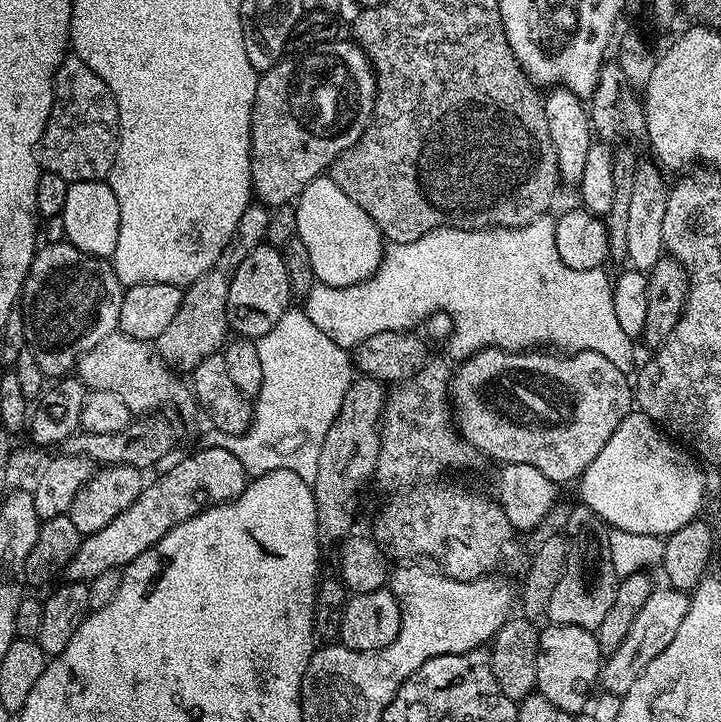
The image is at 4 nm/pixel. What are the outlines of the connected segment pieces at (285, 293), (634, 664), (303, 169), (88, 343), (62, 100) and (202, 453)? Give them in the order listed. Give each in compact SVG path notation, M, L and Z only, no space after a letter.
M261 242L238 262L230 294L226 298L226 318L229 329L240 338L259 338L268 333L278 321L285 319L288 303L294 297L290 290L290 274L286 270L284 253L279 247Z
M657 587L650 594L650 598L646 598L642 610L638 610L638 618L634 618L634 622L631 623L622 646L607 653L598 681L604 692L613 692L615 696L622 698L630 690L630 686L634 686L642 670L646 670L646 666L650 666L650 662L654 662L654 658L658 658L658 654L662 654L662 650L670 646L670 642L674 642L674 634L678 634L678 626L682 626L682 618L686 618L690 596L677 588L663 587Z
M337 38L331 41L331 48L332 53L324 52L328 50L308 50L303 54L296 54L293 60L285 58L277 62L270 70L259 73L256 82L256 93L254 94L254 106L252 107L252 191L255 199L269 209L273 210L283 204L291 204L299 198L306 190L306 186L310 186L310 182L314 182L319 176L325 175L343 152L350 150L350 146L354 146L360 141L362 134L374 119L376 110L376 73L367 52L359 44L348 38L345 38L345 40Z
M67 242L37 247L18 304L24 314L27 347L34 354L45 377L67 377L75 369L82 354L98 346L98 342L102 342L102 338L111 332L117 331L124 290L125 285L116 277L116 271L107 259L86 254Z
M69 54L58 66L50 118L40 139L38 159L45 172L58 174L69 184L87 180L107 180L116 161L120 137L118 106L110 86L75 56Z
M200 446L197 452L180 460L169 472L164 472L156 481L145 483L142 494L110 526L102 526L94 534L81 539L74 558L65 566L63 579L68 582L87 582L98 578L105 570L118 568L123 570L138 554L153 548L176 524L186 522L203 512L209 505L226 504L236 500L249 482L248 472L230 454L211 446Z

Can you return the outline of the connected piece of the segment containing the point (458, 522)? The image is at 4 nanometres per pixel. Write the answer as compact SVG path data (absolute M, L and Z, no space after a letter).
M429 359L417 376L395 385L387 393L375 479L380 480L381 486L388 492L408 492L412 488L412 496L390 497L384 509L377 514L370 532L385 556L393 561L412 562L417 558L437 560L432 562L438 565L444 575L455 580L476 580L489 575L493 571L492 567L503 558L504 547L511 542L514 529L495 498L487 500L464 488L443 488L436 481L443 472L451 468L468 468L478 459L476 449L464 441L464 437L454 427L454 416L450 411L450 385L454 372L451 367L448 369L449 361L444 360Z

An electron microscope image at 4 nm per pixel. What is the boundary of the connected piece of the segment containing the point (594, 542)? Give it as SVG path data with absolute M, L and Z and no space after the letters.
M576 506L569 514L564 528L563 531L570 537L566 566L562 570L562 578L558 578L558 586L554 586L554 594L550 594L546 616L553 624L594 630L602 626L602 618L606 618L610 605L614 603L618 583L616 571L610 562L610 528L594 510L583 506Z

